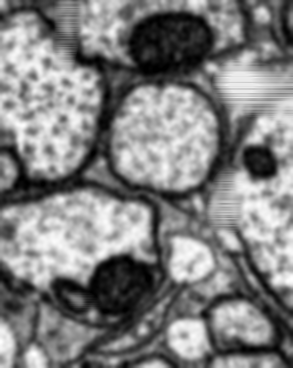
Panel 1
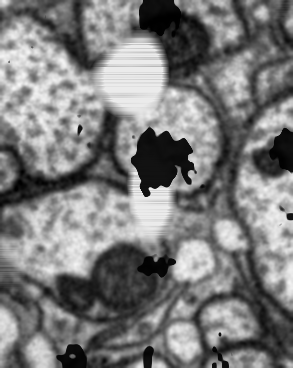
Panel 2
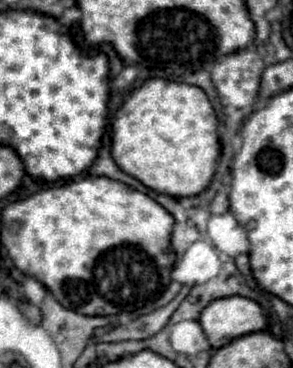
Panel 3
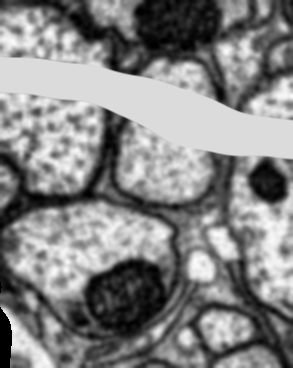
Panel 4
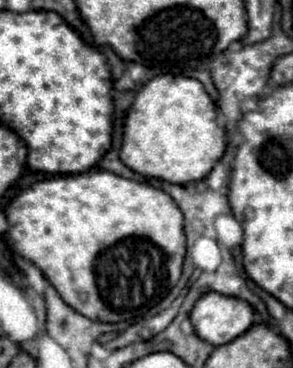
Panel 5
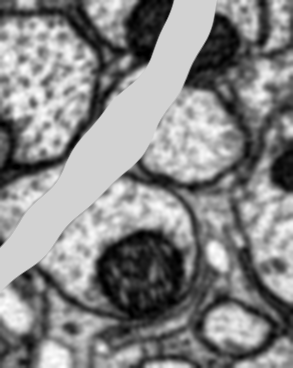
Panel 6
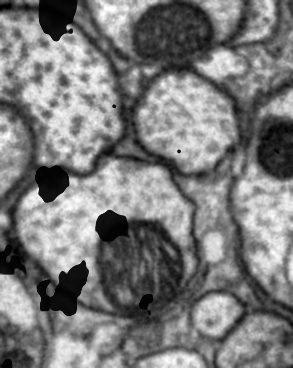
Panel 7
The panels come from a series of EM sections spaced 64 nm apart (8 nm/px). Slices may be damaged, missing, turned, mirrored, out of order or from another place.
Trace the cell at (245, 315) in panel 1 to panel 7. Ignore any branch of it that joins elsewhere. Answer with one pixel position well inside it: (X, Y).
(215, 316)

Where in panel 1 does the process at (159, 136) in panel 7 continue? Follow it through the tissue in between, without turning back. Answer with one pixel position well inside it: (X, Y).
(165, 134)

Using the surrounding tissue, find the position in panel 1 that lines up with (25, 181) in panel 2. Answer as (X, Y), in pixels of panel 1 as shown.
(24, 180)

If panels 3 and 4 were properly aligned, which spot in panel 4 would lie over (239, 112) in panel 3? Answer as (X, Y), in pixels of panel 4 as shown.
(240, 93)

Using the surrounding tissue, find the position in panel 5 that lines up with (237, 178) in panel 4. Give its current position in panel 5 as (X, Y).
(241, 155)

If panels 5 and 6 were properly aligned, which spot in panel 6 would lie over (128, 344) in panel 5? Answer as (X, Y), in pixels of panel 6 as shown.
(138, 344)

